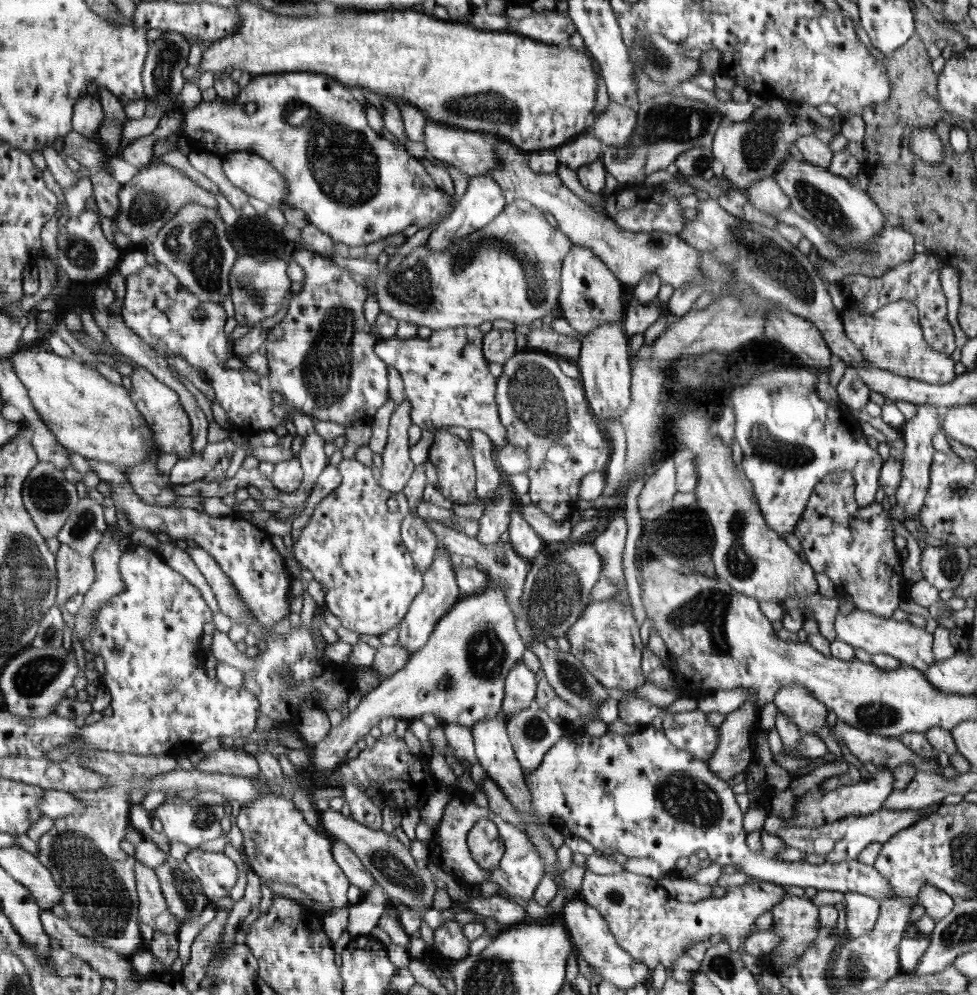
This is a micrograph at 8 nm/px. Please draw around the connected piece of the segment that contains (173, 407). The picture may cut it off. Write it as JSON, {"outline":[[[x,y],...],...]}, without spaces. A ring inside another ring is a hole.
{"outline":[[[134,369],[131,376],[130,396],[134,404],[141,412],[145,420],[153,429],[154,437],[157,438],[158,450],[166,454],[176,454],[180,460],[186,460],[192,456],[192,425],[188,413],[180,404],[180,398],[172,388],[162,384],[156,377],[146,369]]]}

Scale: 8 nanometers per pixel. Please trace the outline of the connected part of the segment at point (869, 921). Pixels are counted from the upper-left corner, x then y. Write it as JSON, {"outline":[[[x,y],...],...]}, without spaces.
{"outline":[[[846,893],[844,903],[849,937],[863,937],[874,928],[880,914],[878,899],[858,893]]]}

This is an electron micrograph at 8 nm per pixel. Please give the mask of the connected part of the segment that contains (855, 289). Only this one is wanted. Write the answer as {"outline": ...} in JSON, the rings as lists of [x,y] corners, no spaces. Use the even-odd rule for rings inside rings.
{"outline":[[[929,252],[915,253],[905,263],[888,269],[880,277],[868,277],[860,274],[846,274],[837,282],[845,300],[843,310],[854,310],[870,314],[888,302],[908,300],[919,310],[919,321],[922,325],[924,340],[935,352],[951,357],[955,351],[954,330],[948,322],[947,298],[940,286],[940,267],[943,261]]]}

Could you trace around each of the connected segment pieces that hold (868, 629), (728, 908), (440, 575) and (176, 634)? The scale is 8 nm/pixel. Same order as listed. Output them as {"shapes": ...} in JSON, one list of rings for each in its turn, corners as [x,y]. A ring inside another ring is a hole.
{"shapes":[[[[854,609],[848,617],[839,612],[835,619],[835,630],[836,639],[843,640],[854,649],[862,648],[871,655],[880,653],[894,656],[904,665],[921,671],[928,670],[930,665],[936,663],[932,651],[933,634],[926,632],[924,628],[913,626],[909,621],[896,622],[892,618],[883,618]]],[[[574,853],[574,865],[584,867],[584,878],[578,890],[582,899],[605,917],[617,943],[635,961],[649,965],[650,975],[661,963],[666,968],[668,979],[672,978],[674,960],[686,954],[690,943],[710,940],[714,934],[722,934],[732,950],[741,950],[756,918],[770,912],[787,894],[782,885],[752,880],[742,886],[727,887],[725,896],[720,898],[710,896],[695,903],[686,903],[672,897],[657,879],[650,876],[626,871],[595,874],[586,868],[586,858],[584,854]]],[[[439,542],[435,560],[432,567],[423,574],[425,580],[425,588],[420,596],[413,601],[412,607],[409,609],[409,615],[405,616],[402,623],[398,626],[398,642],[402,648],[408,650],[408,657],[420,651],[429,640],[429,636],[433,635],[434,628],[441,619],[448,615],[449,611],[459,602],[463,596],[456,580],[456,572],[453,570],[453,556],[448,553],[444,546]]],[[[146,546],[124,552],[119,561],[119,572],[123,591],[99,607],[93,618],[93,630],[81,642],[85,651],[99,654],[104,659],[105,670],[100,680],[112,697],[113,714],[110,718],[78,727],[78,736],[100,751],[148,756],[168,754],[186,742],[198,744],[218,736],[236,739],[254,731],[261,708],[257,697],[248,690],[229,688],[216,679],[210,680],[204,666],[198,666],[202,656],[198,646],[200,636],[204,635],[202,628],[206,622],[212,622],[212,612],[198,590],[152,549],[146,550]]]]}

